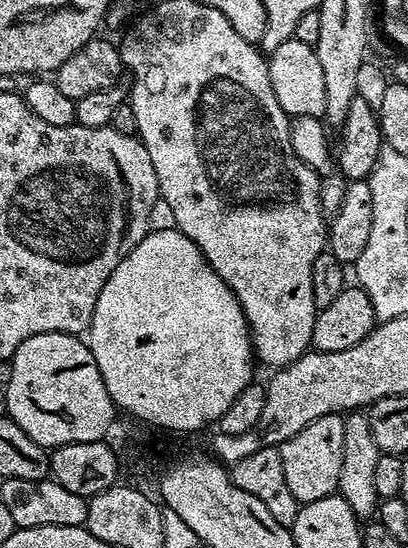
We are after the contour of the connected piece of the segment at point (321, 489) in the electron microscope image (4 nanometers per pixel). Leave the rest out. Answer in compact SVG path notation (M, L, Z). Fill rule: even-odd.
M333 412L316 422L308 422L300 434L292 434L278 448L284 462L284 479L288 481L288 490L298 499L299 505L316 502L325 496L337 493L340 482L340 462L344 458L344 419Z

